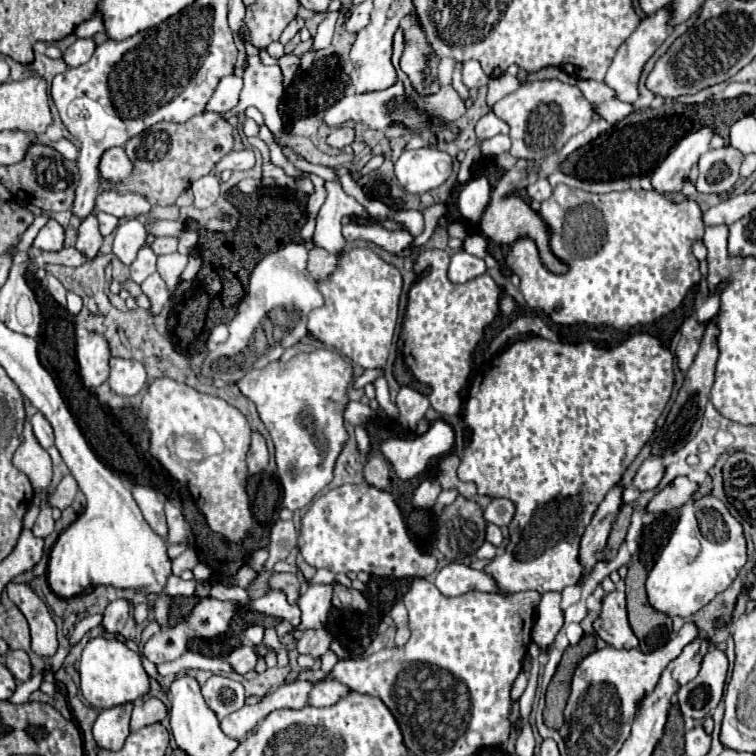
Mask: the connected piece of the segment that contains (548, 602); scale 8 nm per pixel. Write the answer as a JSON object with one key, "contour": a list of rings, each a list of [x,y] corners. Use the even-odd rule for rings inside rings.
{"contour":[[[546,592],[542,594],[542,600],[538,604],[532,642],[540,648],[540,658],[546,658],[548,650],[556,640],[556,634],[564,624],[560,602],[562,602],[562,592]]]}

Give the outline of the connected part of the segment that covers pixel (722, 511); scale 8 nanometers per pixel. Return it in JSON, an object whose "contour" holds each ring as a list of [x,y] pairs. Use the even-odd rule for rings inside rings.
{"contour":[[[710,496],[700,500],[690,500],[682,506],[678,524],[658,556],[654,568],[648,574],[646,592],[650,604],[668,614],[668,616],[684,616],[698,612],[706,606],[716,594],[724,592],[732,580],[738,576],[740,568],[746,564],[746,540],[742,526],[732,518],[726,506]]]}

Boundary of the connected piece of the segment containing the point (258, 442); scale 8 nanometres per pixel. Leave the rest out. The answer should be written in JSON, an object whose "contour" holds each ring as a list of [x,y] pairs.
{"contour":[[[252,430],[252,446],[248,450],[248,472],[250,474],[258,474],[262,472],[266,466],[268,466],[268,460],[270,460],[270,454],[268,454],[268,448],[266,448],[266,440],[260,432]]]}

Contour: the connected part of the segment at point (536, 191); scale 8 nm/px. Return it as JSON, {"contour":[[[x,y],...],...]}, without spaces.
{"contour":[[[542,178],[542,180],[534,182],[534,184],[530,184],[526,190],[528,190],[530,198],[532,198],[532,200],[538,200],[538,202],[548,200],[548,198],[550,198],[550,194],[552,194],[552,186],[548,184],[548,180],[546,180],[546,178]]]}

